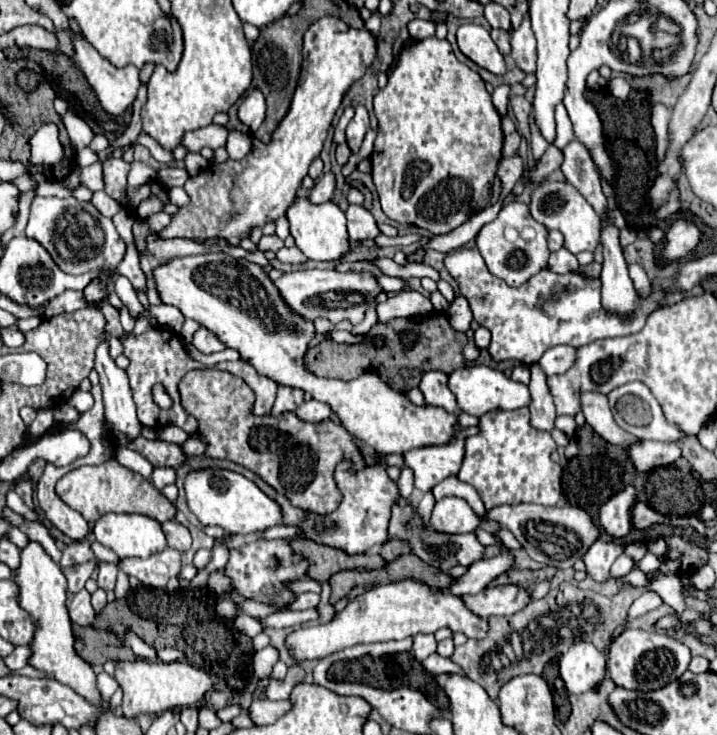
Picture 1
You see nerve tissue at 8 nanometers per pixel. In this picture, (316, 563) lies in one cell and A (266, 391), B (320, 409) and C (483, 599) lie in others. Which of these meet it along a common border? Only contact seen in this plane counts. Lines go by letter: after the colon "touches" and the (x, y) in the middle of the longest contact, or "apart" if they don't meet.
A: apart
B: apart
C: apart

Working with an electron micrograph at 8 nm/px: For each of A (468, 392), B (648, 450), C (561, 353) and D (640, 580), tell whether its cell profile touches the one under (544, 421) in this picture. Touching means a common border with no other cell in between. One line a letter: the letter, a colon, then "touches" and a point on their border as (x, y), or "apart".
A: touches (529, 394)
B: apart
C: touches (542, 369)
D: apart

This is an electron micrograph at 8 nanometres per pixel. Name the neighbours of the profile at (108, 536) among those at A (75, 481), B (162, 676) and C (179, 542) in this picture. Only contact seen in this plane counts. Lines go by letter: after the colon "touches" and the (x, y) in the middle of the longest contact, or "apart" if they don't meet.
A: touches (127, 513)
B: apart
C: touches (164, 534)

